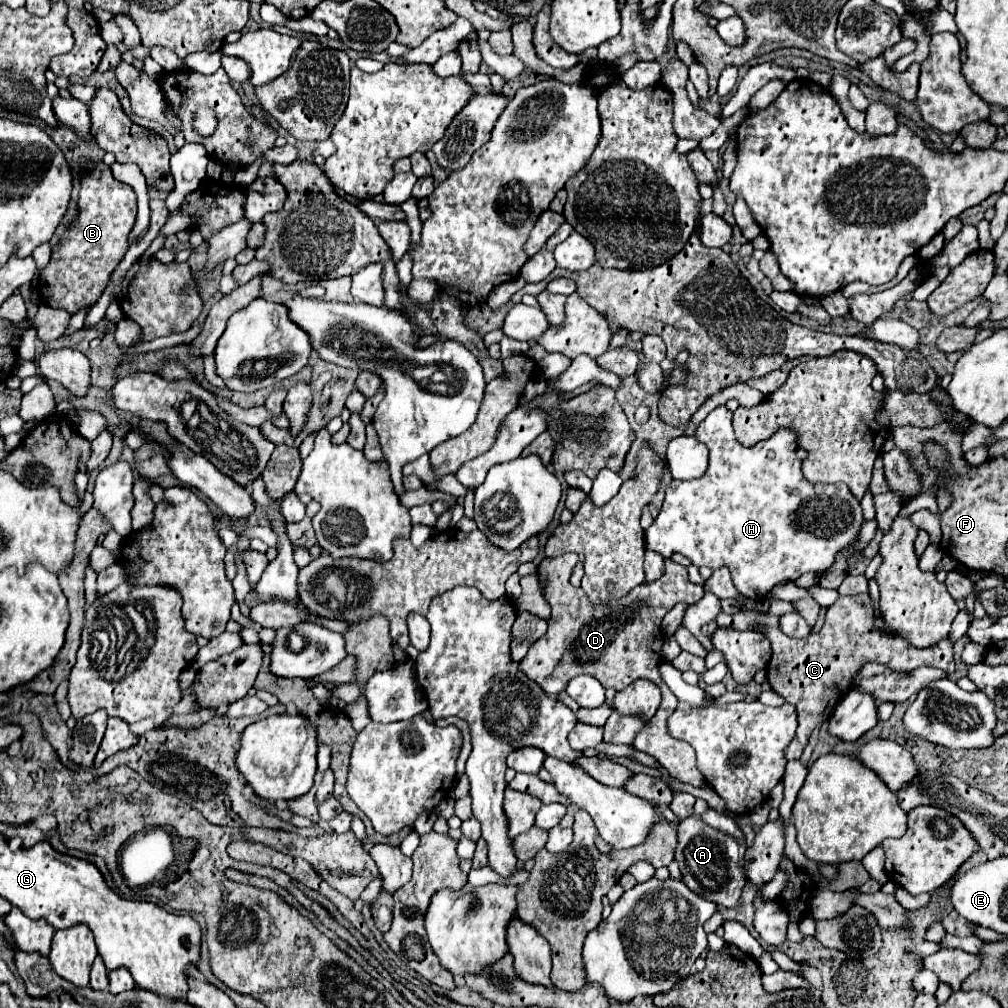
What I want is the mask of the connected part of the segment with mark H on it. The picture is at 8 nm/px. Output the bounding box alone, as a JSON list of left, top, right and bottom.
[645,405,863,599]

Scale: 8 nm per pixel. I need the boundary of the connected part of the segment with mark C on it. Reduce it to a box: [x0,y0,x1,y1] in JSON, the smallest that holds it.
[715,595,953,761]

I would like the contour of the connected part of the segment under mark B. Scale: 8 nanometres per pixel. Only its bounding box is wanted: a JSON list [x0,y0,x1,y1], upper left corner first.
[37,159,135,315]

